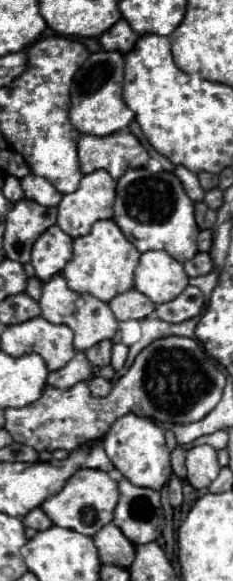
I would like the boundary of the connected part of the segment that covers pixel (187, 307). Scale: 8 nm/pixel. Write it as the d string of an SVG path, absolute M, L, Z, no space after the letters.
M187 287L179 297L175 297L173 301L169 303L163 303L155 309L157 317L163 319L163 321L169 321L169 323L181 323L181 321L187 321L191 317L197 317L201 311L203 311L203 305L205 305L205 299L203 299L203 293L197 289L197 287Z

